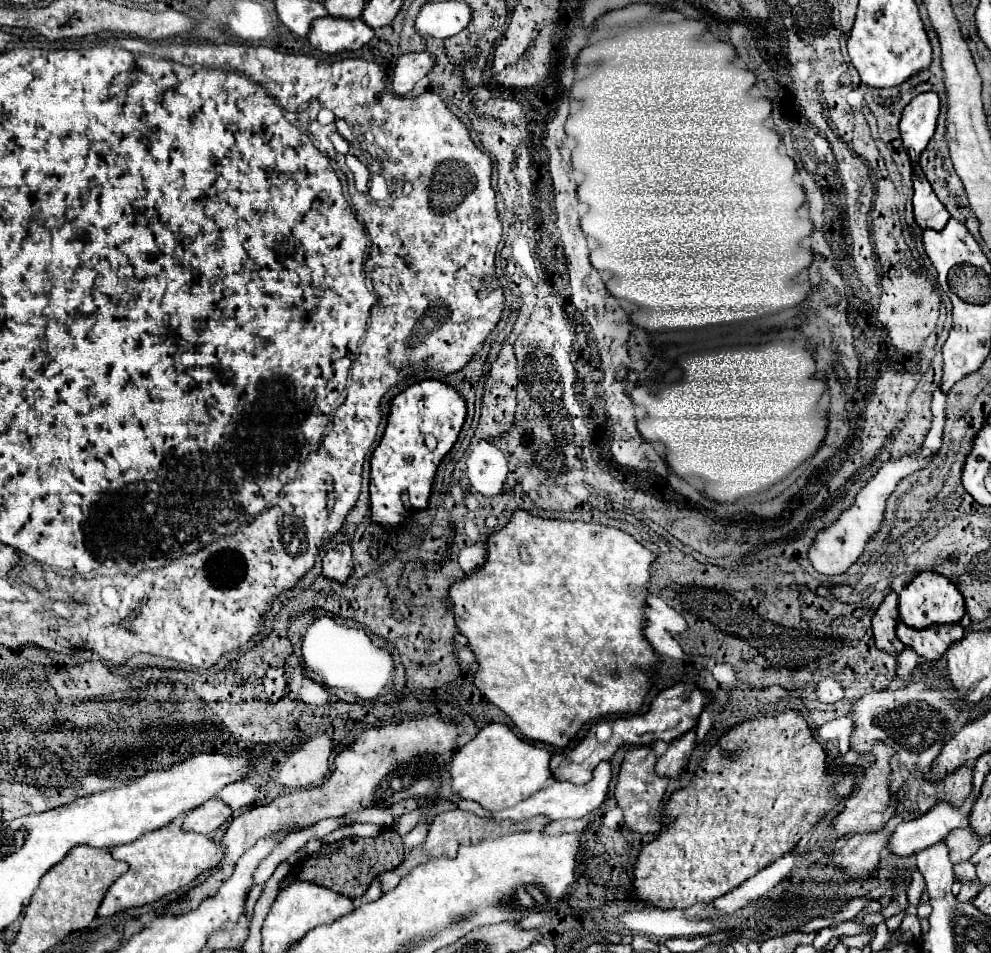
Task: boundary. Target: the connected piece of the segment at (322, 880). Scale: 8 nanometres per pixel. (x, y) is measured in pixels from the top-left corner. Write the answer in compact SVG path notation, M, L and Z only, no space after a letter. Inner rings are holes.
M384 829L380 835L368 837L368 839L364 839L364 837L346 837L338 845L340 847L332 853L322 851L318 855L310 855L306 859L300 859L298 863L294 863L290 875L280 883L280 889L286 889L294 881L308 881L308 883L322 885L326 889L332 889L336 893L342 893L342 895L354 899L354 897L362 897L366 893L366 889L370 887L370 883L380 873L396 869L404 859L402 837L394 829Z

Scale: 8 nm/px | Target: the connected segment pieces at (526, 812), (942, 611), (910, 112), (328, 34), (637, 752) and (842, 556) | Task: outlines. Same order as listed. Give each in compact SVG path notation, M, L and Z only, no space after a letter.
M604 761L596 767L594 771L594 779L586 785L574 785L568 781L552 781L550 785L546 785L544 789L540 789L538 793L534 793L532 797L520 801L518 805L492 813L496 819L512 819L512 821L522 821L522 819L530 819L536 815L544 815L550 821L558 821L558 819L580 819L588 813L592 813L596 807L602 805L602 801L606 799L608 793L608 783L610 783L612 771L610 771L610 761Z
M918 573L900 593L900 619L904 625L912 629L924 629L930 625L950 625L950 623L960 623L964 617L964 597L956 589L956 585L938 575L938 573Z
M932 91L916 95L902 111L900 119L902 141L914 165L918 165L922 151L926 149L928 141L934 135L938 113L940 113L940 99Z
M322 17L312 23L308 41L332 55L340 51L356 51L374 37L374 29L364 25L362 19L344 19L344 17Z
M634 747L624 755L620 773L618 773L618 783L616 783L616 801L618 807L624 811L624 825L636 833L658 833L662 829L662 823L656 823L660 811L662 811L662 799L668 787L666 777L658 777L654 773L656 765L656 755L650 747Z
M884 463L882 469L856 495L854 505L850 509L846 509L834 525L826 527L824 531L820 531L816 535L816 541L812 543L808 557L810 557L810 561L812 561L812 565L814 565L814 569L818 573L840 575L840 573L846 573L846 569L860 559L860 555L864 553L868 541L876 537L876 533L878 533L878 529L880 529L882 521L884 521L884 511L886 511L888 497L892 495L896 485L902 481L900 477L898 479L892 479L892 477L894 477L894 465Z

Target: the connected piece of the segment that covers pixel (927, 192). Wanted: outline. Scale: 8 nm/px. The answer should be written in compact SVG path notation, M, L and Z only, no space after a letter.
M914 181L914 219L922 229L944 229L950 219L948 209L936 197L928 181Z

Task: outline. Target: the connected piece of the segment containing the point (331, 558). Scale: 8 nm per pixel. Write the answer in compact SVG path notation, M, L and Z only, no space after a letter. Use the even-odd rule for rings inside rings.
M348 543L336 545L332 551L328 551L322 559L322 577L344 583L352 575L354 563L352 563L352 553Z

